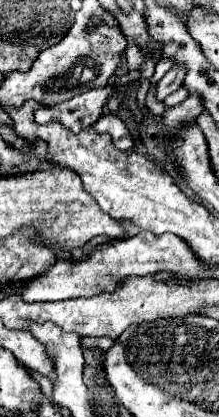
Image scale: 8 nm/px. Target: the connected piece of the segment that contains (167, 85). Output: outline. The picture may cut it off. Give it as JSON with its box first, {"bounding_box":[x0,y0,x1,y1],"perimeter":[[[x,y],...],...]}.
{"bounding_box":[157,65,187,101],"perimeter":[[[175,65],[173,69],[169,69],[167,75],[157,83],[157,101],[163,101],[167,95],[177,91],[183,85],[185,73],[187,73],[185,65]]]}

